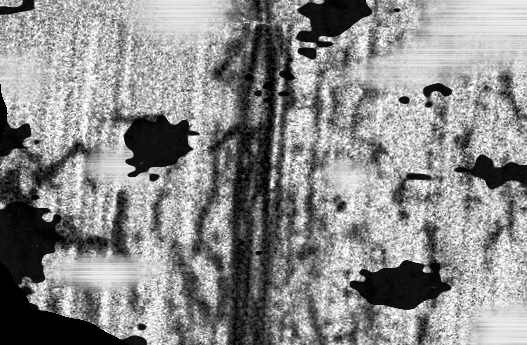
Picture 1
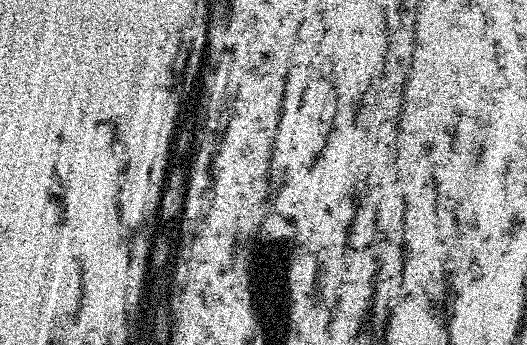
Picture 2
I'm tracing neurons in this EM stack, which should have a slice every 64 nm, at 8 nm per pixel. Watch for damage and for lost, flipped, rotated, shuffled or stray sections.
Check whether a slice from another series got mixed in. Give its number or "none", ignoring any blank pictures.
none

